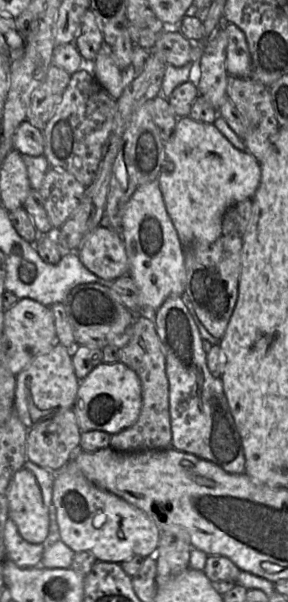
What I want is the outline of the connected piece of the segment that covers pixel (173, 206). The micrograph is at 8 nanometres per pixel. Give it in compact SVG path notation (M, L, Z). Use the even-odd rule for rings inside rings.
M178 118L174 134L165 143L165 161L158 177L164 203L183 248L212 244L222 233L222 219L233 204L253 198L261 180L261 166L249 152L236 149L213 123Z

